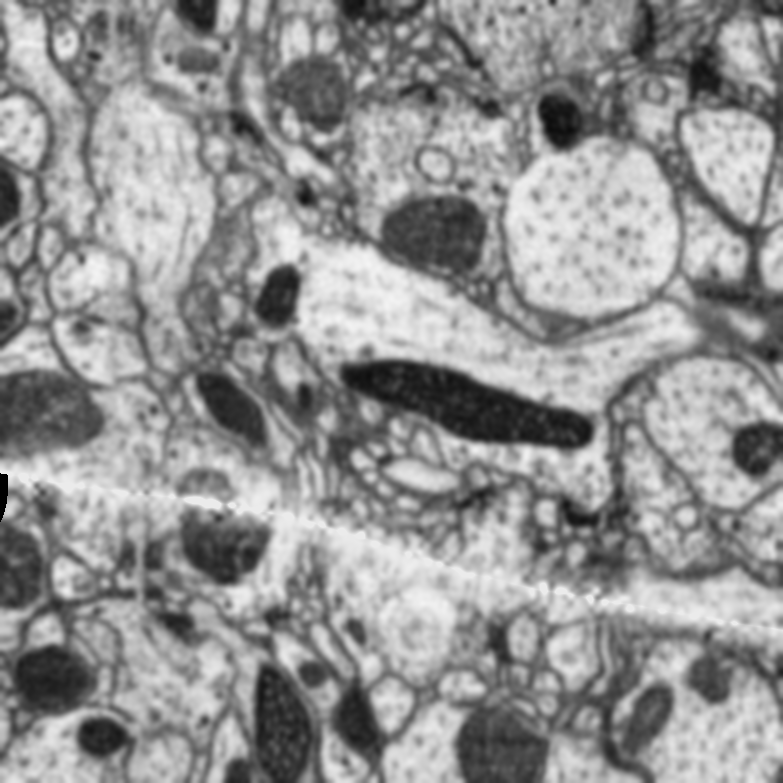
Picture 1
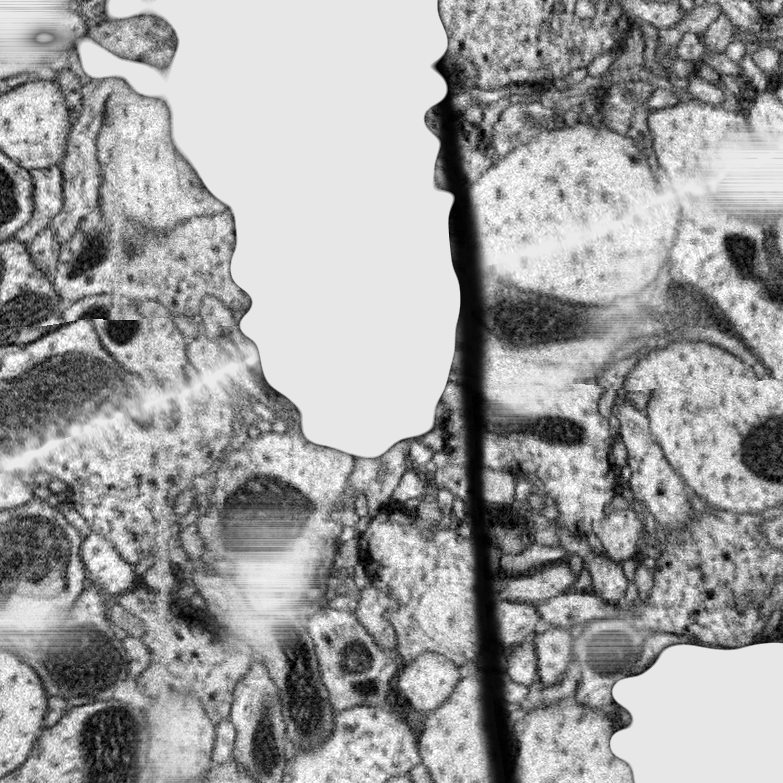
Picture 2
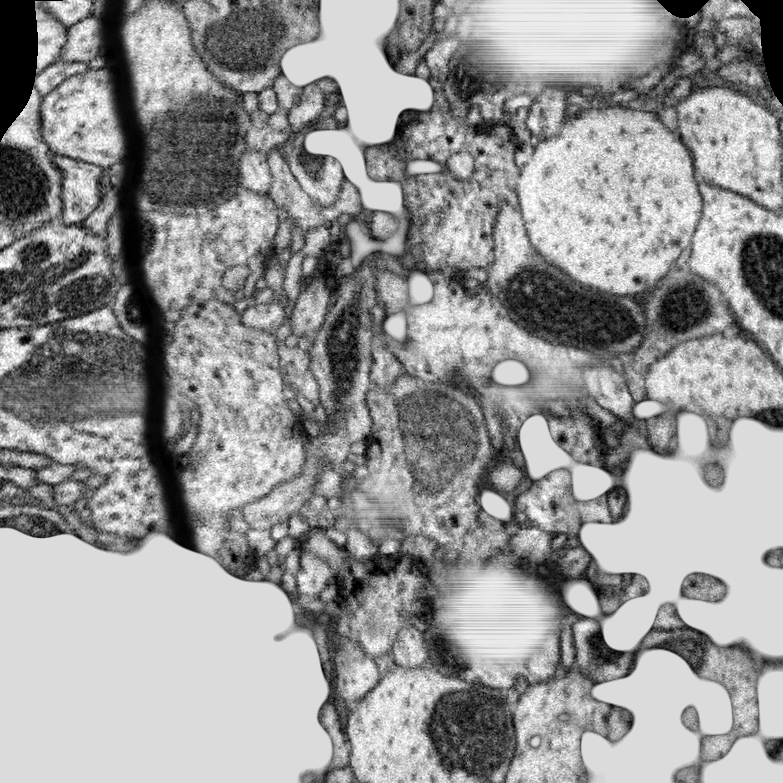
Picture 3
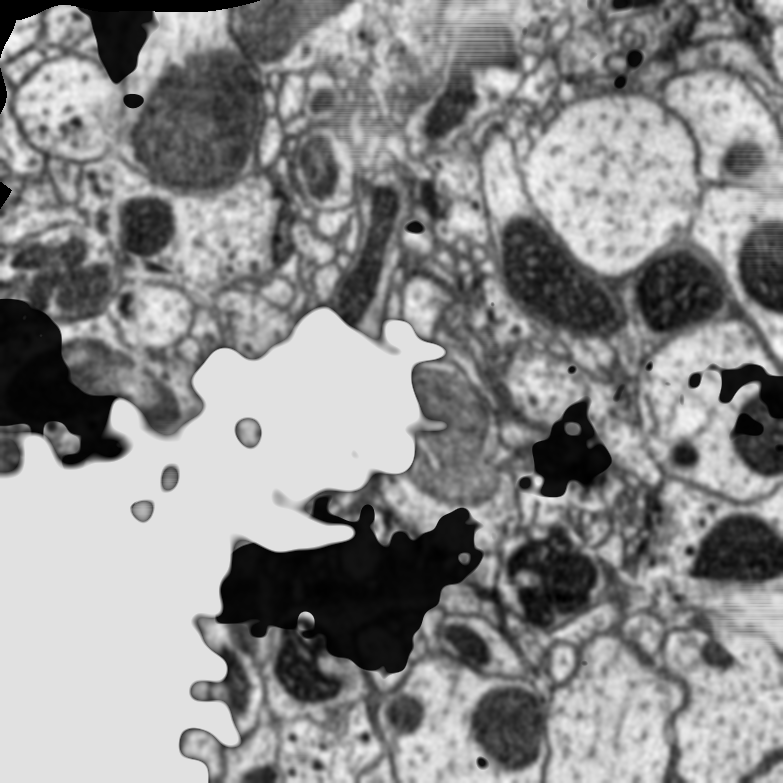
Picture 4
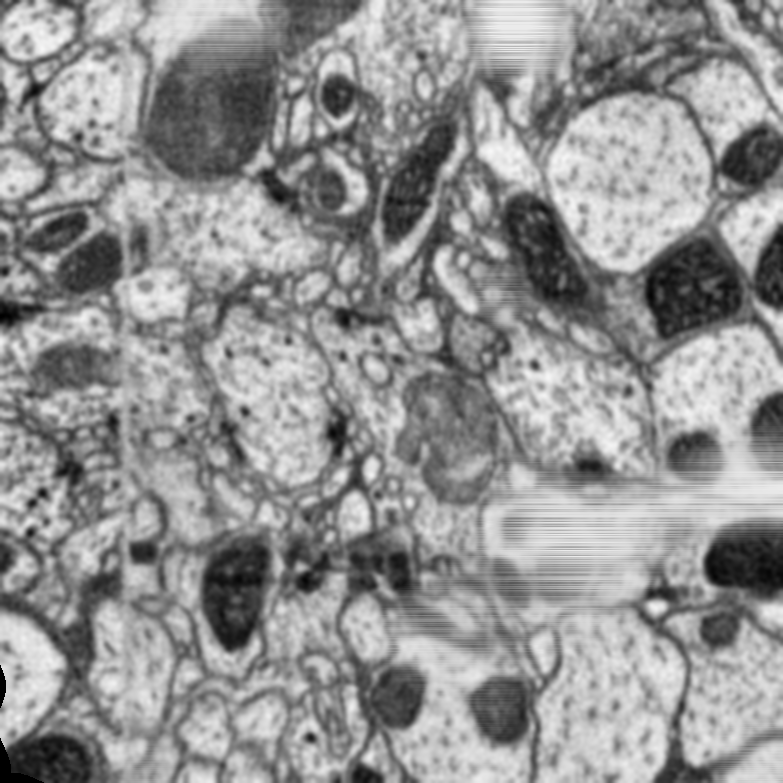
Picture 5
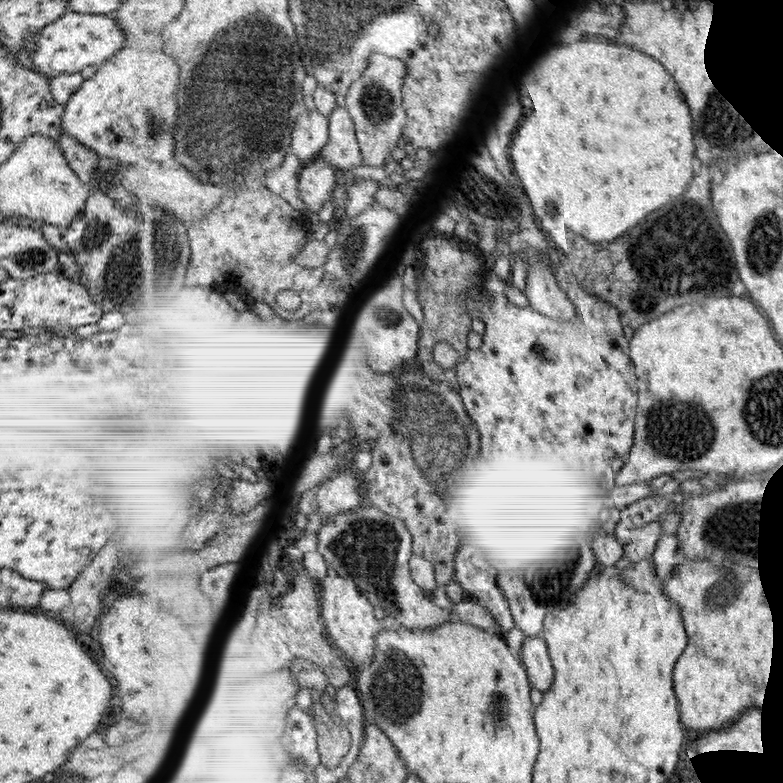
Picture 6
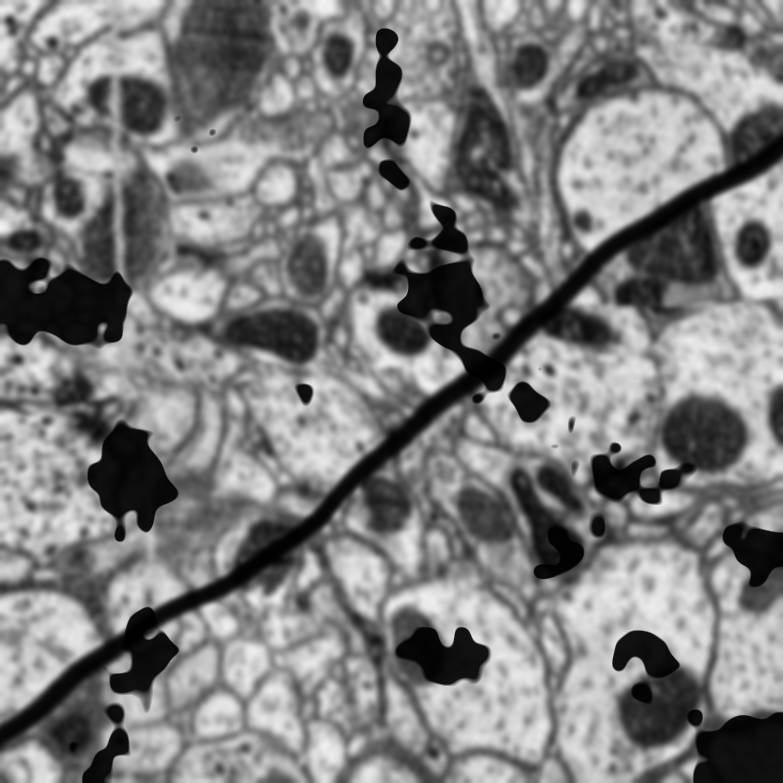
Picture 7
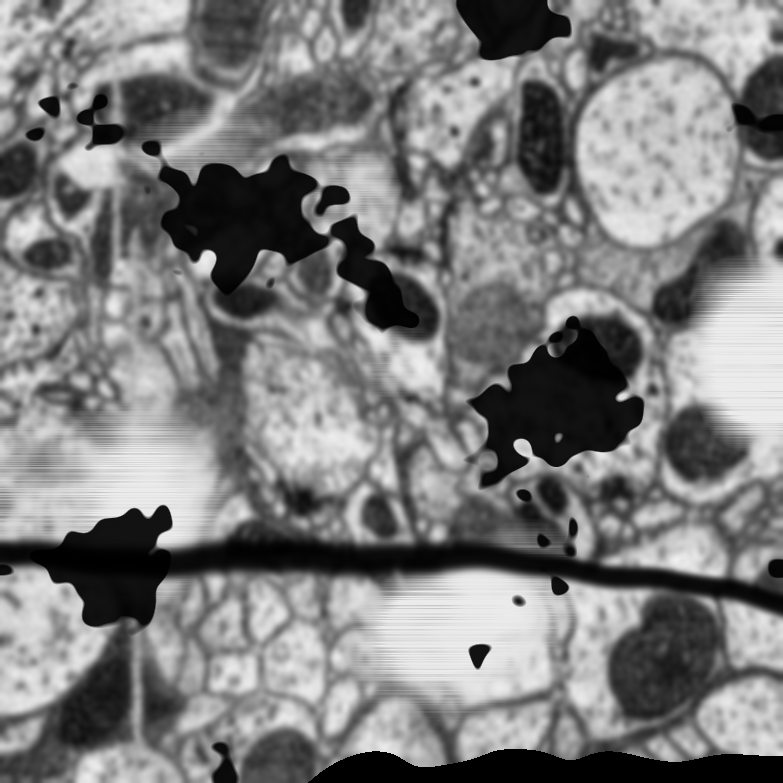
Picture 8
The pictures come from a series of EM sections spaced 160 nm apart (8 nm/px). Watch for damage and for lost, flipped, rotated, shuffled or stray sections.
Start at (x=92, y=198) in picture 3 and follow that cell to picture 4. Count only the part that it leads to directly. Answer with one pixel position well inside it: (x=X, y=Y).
(x=11, y=146)

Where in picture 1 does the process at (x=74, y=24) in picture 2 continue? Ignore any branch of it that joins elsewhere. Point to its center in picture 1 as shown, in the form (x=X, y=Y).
(x=65, y=42)

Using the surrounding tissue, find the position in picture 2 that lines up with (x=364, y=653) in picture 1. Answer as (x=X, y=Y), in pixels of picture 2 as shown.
(x=402, y=644)

